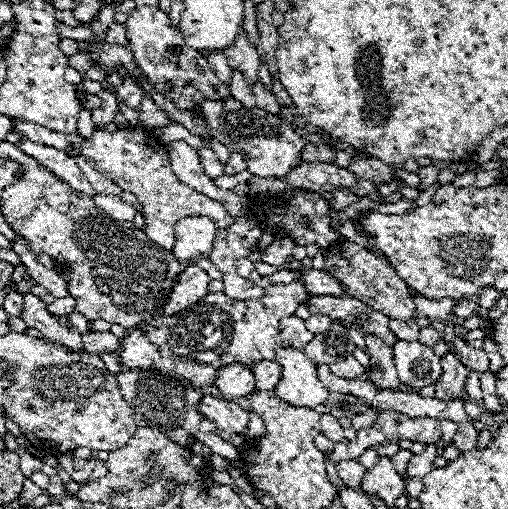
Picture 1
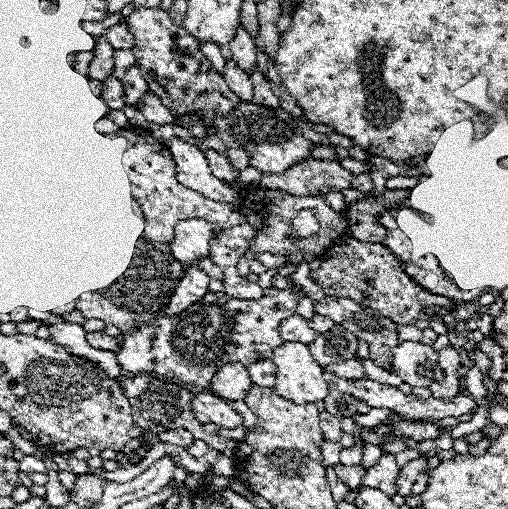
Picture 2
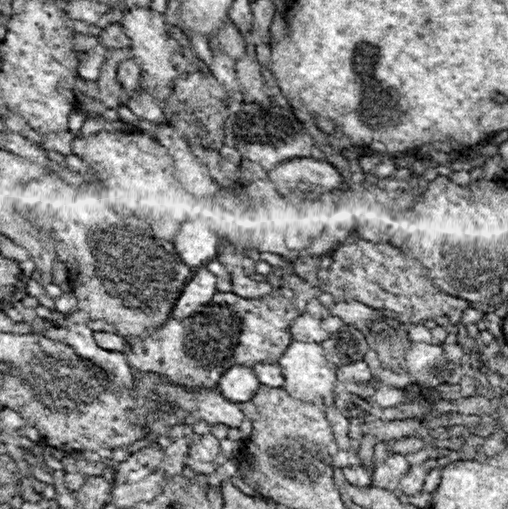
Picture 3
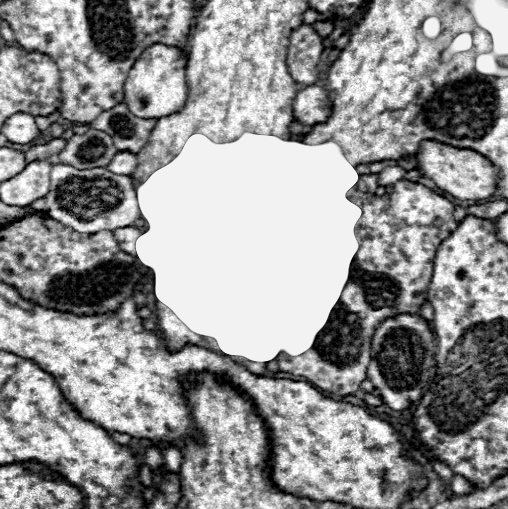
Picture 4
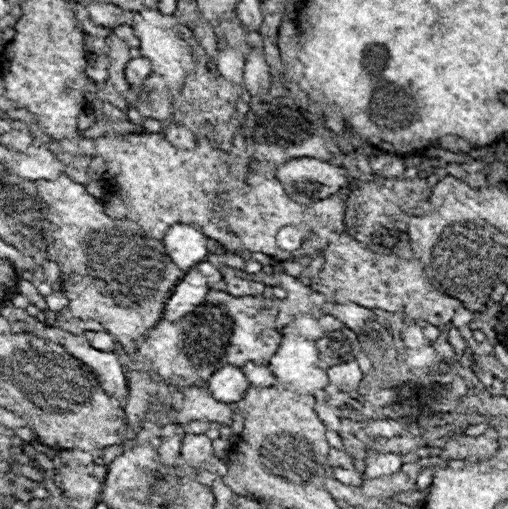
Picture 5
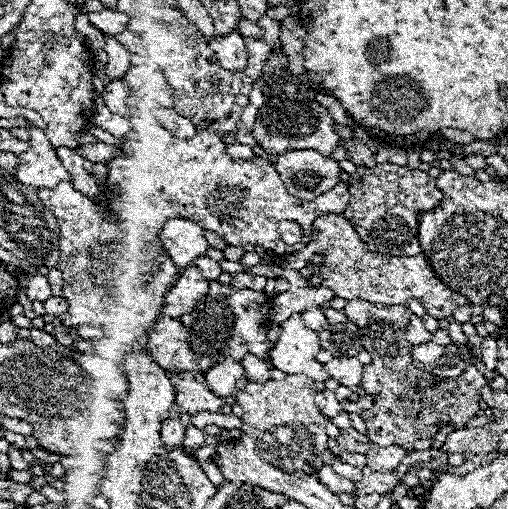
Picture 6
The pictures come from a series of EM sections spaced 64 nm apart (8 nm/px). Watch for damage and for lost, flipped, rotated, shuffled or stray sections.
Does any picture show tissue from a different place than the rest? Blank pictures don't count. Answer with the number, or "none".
4

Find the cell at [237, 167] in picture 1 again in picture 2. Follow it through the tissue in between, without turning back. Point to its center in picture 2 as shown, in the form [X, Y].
[240, 159]

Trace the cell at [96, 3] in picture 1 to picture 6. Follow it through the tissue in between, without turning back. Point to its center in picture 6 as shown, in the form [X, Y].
[114, 23]

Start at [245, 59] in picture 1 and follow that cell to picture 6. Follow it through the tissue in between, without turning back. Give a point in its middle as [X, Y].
[225, 10]

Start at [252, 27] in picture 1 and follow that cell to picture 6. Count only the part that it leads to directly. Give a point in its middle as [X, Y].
[253, 4]

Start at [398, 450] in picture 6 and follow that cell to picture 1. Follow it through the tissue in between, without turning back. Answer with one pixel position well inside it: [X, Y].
[384, 480]

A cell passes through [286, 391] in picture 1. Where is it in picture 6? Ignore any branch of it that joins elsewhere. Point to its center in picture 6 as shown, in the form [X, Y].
[297, 347]

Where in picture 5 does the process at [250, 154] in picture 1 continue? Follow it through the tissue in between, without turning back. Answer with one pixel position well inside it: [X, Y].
[280, 130]

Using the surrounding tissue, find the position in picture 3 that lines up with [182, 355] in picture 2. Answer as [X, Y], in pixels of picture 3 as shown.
[190, 356]

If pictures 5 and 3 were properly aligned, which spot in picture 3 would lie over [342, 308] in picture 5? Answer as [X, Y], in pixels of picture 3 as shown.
[350, 309]

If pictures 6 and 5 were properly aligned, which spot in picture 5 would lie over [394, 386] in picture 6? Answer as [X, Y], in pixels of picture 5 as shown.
[393, 393]

